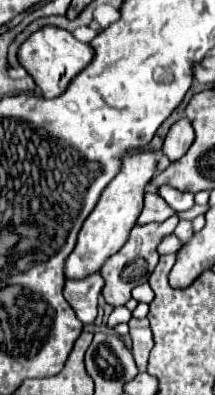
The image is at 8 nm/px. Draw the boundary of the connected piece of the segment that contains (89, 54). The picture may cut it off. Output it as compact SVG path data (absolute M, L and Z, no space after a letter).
M48 25L32 33L18 51L20 65L34 77L42 97L46 99L54 99L62 95L64 89L70 85L72 77L76 77L86 65L90 65L92 59L94 59L94 51L90 49L90 45L80 43L78 39L74 39L70 31L54 27L54 25Z

